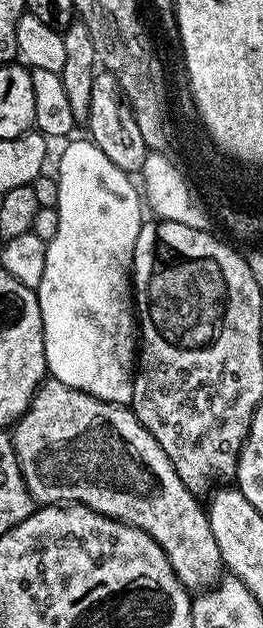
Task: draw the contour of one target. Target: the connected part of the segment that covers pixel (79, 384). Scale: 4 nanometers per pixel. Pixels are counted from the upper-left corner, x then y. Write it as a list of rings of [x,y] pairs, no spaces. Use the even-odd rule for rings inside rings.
[[[73,138],[73,143],[63,144],[64,152],[60,155],[60,164],[56,167],[56,200],[54,206],[58,213],[58,233],[48,242],[46,249],[46,269],[42,269],[42,281],[34,289],[38,297],[38,309],[42,309],[42,329],[44,330],[44,352],[48,375],[62,381],[62,385],[70,385],[70,389],[78,389],[90,397],[98,397],[107,403],[131,404],[134,393],[134,381],[138,370],[138,316],[134,310],[134,288],[132,285],[132,258],[134,245],[138,241],[140,226],[146,222],[146,215],[140,212],[142,207],[142,191],[132,184],[133,176],[129,172],[118,169],[102,149],[92,142],[91,138]]]

